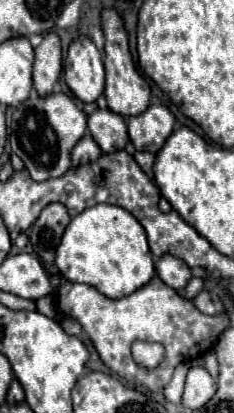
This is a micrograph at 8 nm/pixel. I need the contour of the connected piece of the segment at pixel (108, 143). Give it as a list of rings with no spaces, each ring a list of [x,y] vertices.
[[[97,109],[89,115],[89,133],[105,153],[123,149],[129,139],[125,119],[111,109]]]

